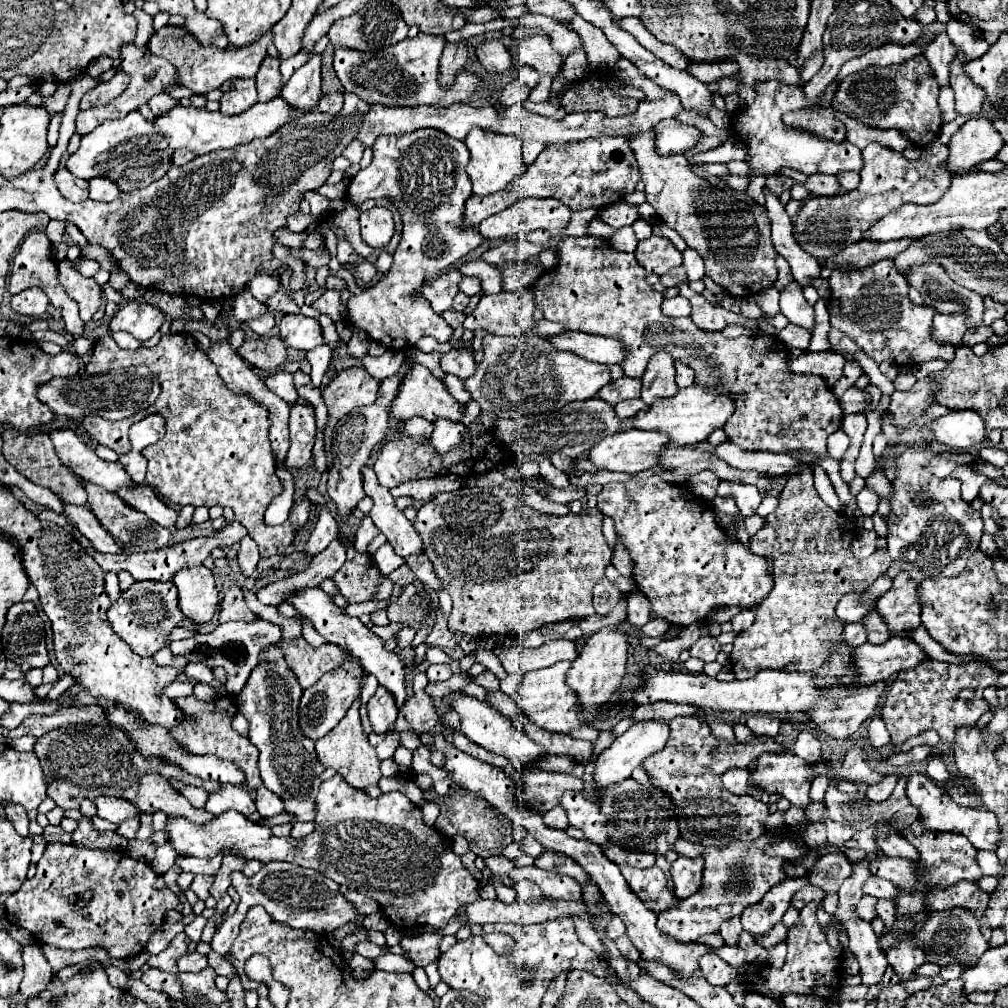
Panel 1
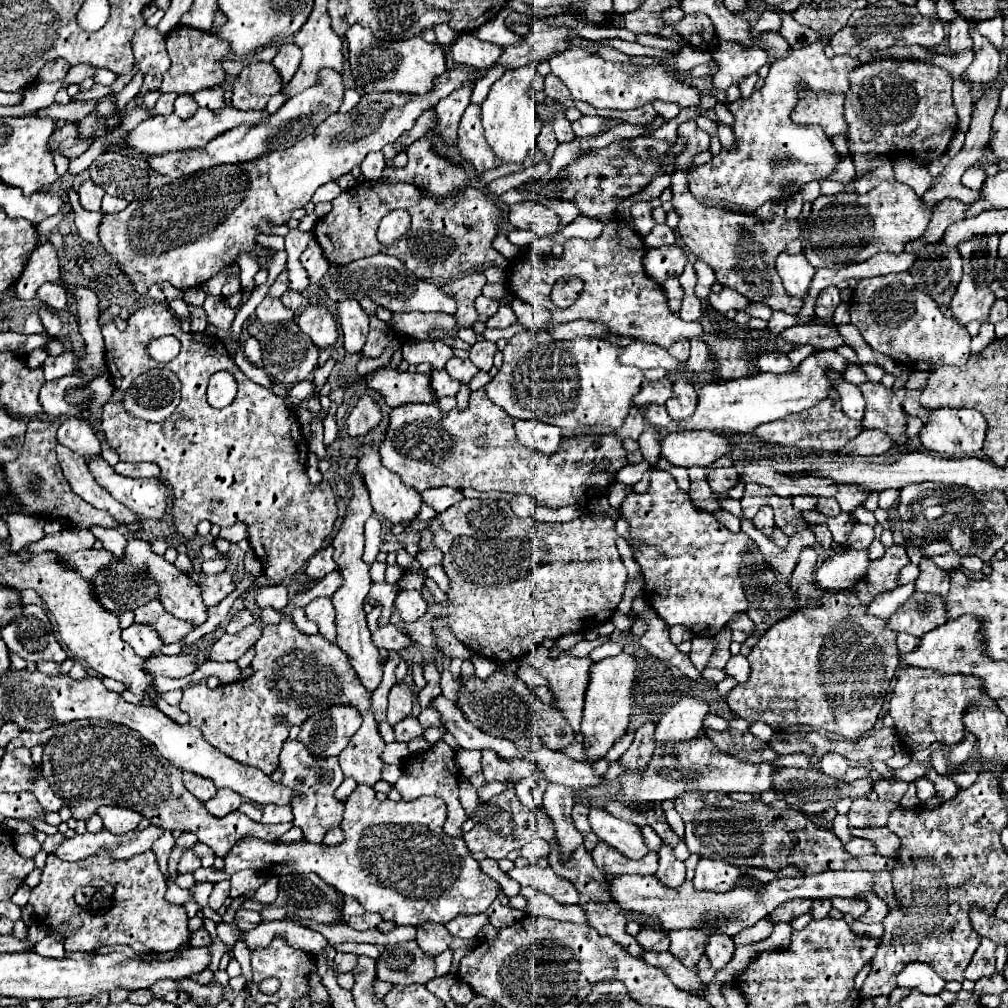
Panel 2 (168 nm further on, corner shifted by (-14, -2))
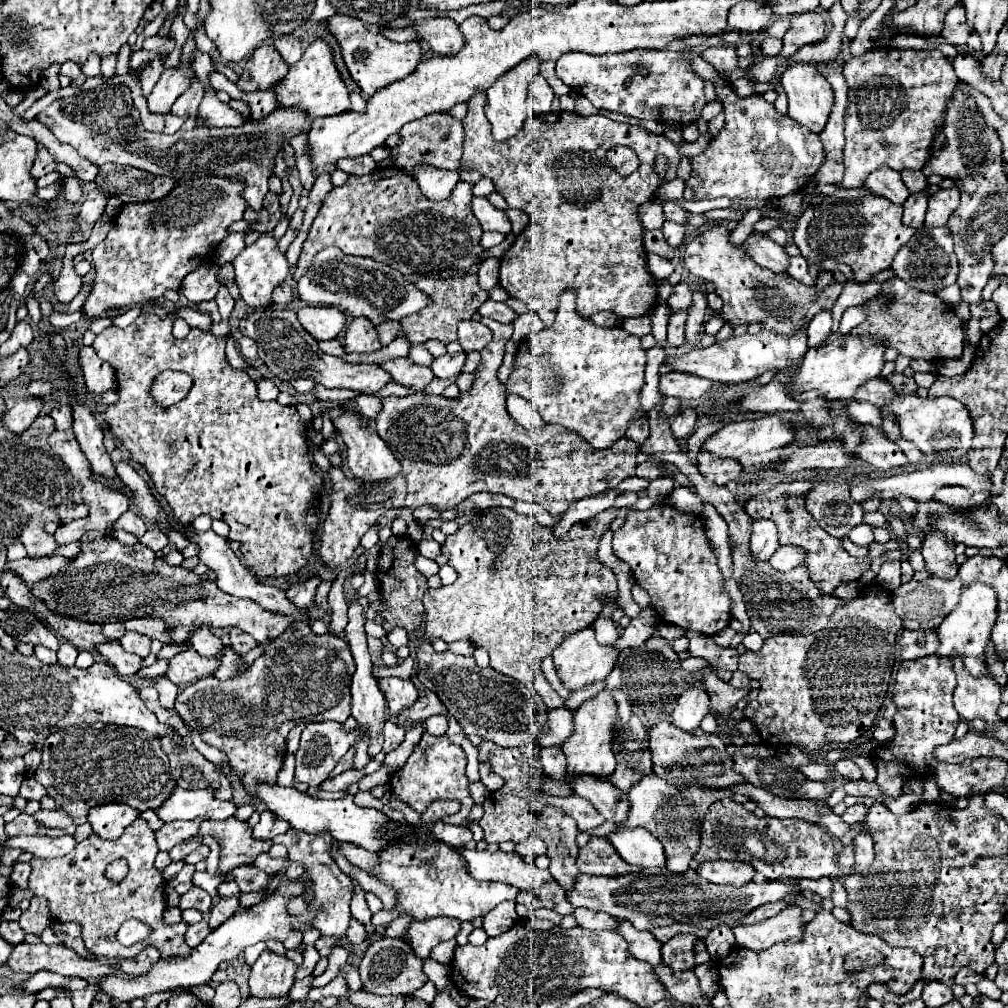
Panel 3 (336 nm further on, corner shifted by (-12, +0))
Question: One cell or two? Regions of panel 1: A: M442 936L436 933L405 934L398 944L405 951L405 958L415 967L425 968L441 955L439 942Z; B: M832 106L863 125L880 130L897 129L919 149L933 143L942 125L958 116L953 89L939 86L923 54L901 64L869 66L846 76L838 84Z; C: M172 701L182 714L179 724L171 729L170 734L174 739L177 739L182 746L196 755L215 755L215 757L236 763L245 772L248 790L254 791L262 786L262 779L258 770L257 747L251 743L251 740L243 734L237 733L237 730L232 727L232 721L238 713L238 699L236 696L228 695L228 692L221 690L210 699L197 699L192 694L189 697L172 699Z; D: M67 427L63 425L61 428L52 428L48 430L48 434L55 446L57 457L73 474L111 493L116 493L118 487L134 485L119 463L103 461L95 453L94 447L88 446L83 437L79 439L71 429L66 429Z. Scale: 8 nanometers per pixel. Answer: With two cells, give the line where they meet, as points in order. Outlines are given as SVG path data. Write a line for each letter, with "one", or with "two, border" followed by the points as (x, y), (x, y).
A: one
B: two, border (941, 87), (937, 95), (937, 106), (940, 110), (941, 119), (944, 122)
C: one
D: one

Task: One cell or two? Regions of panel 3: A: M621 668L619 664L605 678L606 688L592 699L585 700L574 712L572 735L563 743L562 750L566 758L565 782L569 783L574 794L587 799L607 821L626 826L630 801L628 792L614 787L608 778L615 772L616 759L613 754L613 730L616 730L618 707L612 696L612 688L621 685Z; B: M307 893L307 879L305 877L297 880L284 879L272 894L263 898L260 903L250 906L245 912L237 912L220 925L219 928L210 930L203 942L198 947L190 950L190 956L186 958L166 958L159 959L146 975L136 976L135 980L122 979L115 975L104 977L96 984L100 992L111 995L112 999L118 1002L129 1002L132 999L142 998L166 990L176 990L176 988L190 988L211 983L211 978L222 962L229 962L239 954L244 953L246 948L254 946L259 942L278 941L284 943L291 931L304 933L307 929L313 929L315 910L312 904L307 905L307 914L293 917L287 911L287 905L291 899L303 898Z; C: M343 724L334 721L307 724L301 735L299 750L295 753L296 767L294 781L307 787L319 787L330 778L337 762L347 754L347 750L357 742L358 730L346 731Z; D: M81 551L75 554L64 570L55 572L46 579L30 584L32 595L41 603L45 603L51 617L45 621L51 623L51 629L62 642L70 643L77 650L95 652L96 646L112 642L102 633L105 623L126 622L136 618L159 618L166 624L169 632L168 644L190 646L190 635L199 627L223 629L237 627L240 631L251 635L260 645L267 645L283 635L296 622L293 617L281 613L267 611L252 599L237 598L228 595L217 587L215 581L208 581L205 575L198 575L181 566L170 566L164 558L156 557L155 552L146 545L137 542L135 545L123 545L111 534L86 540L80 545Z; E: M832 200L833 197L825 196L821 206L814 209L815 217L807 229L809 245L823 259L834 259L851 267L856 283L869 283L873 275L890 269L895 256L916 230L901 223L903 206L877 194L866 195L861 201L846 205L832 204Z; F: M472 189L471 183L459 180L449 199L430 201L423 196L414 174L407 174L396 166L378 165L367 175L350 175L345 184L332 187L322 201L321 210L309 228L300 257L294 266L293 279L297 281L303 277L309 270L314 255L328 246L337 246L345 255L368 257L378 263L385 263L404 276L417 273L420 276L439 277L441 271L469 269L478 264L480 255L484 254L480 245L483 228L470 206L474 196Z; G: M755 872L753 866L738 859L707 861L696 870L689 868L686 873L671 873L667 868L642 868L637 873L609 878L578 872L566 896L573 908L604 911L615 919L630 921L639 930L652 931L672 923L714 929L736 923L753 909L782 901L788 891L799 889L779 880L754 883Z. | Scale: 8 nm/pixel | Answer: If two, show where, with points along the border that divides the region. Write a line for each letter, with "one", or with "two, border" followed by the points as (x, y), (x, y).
A: two, border (607, 779), (584, 774), (576, 776), (570, 783)
B: one
C: one
D: two, border (53, 613), (77, 618), (101, 625)
E: one
F: one
G: two, border (696, 870), (703, 878), (721, 885), (736, 887), (746, 882), (752, 882)

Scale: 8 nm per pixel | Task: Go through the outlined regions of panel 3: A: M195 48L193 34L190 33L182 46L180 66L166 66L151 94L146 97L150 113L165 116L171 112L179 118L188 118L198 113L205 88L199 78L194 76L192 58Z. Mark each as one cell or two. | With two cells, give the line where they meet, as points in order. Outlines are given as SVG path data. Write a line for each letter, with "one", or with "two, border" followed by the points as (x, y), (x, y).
A: two, border (194, 76), (188, 87), (172, 103), (170, 111)

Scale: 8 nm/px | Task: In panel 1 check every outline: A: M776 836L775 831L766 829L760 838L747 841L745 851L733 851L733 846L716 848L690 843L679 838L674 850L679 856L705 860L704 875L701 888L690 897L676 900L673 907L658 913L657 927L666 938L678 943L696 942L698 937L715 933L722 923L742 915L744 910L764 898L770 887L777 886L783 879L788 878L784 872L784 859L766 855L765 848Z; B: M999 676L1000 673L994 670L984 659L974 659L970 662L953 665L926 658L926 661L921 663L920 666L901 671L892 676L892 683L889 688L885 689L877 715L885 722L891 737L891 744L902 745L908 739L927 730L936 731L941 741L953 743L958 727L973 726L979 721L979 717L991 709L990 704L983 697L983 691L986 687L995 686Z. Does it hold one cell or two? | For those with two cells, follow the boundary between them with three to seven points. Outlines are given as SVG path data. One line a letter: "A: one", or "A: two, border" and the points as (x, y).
A: one
B: one

